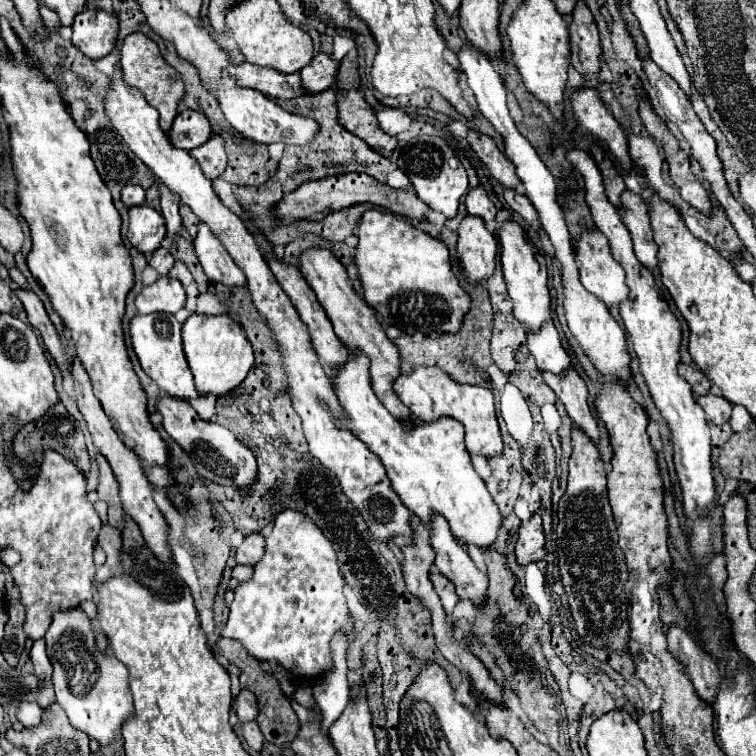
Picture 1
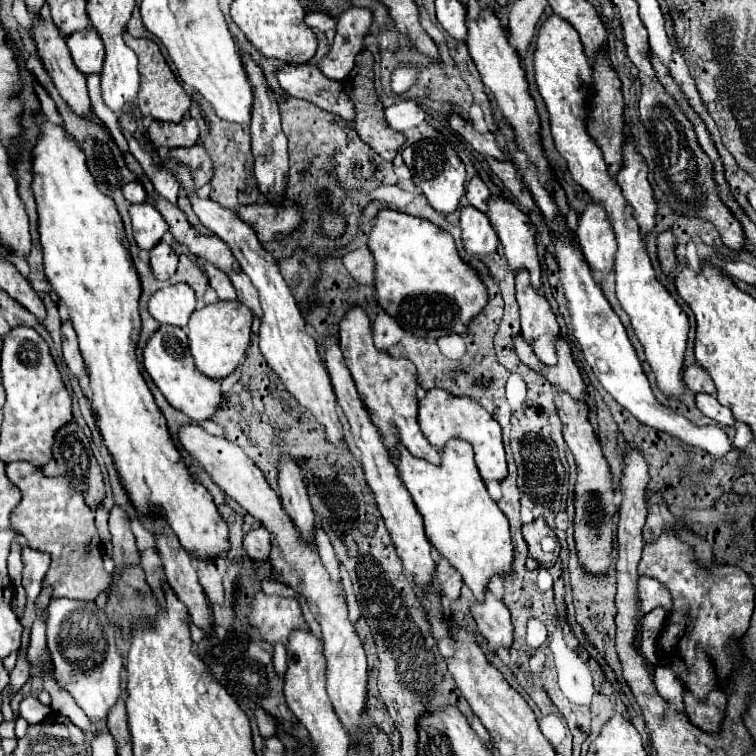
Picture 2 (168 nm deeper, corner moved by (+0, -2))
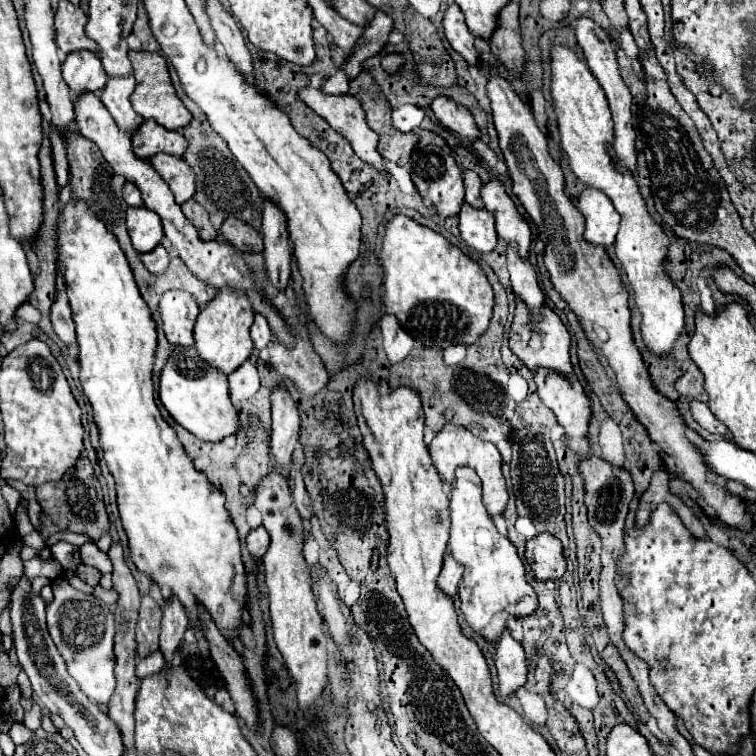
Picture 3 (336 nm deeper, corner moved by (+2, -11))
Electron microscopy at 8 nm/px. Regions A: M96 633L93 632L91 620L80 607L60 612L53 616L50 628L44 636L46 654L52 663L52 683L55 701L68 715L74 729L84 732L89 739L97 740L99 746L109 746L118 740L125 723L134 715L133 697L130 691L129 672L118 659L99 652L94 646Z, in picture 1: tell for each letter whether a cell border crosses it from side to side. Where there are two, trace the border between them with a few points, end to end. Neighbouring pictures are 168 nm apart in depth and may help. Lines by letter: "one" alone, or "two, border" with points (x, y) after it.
A: one

